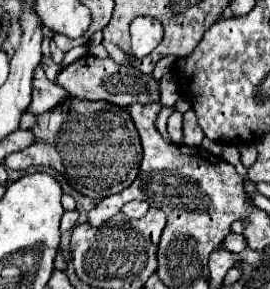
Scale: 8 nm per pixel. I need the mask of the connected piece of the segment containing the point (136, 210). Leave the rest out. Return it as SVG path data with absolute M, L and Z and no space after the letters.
M133 200L123 206L123 213L131 219L139 219L145 215L145 211L149 209L149 203L147 201Z

